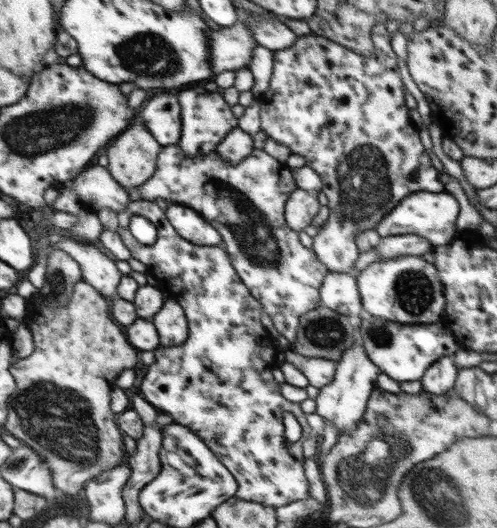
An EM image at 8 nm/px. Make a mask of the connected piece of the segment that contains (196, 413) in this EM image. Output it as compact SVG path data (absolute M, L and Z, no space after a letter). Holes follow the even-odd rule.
M138 199L135 201L129 201L129 203L117 213L117 229L115 233L120 236L121 241L124 243L124 246L129 250L130 256L138 260L138 262L142 262L142 264L146 267L147 275L152 282L158 283L163 286L163 288L169 294L169 297L178 302L178 306L182 308L183 313L185 314L187 320L187 338L182 342L182 344L172 345L172 346L162 346L158 345L154 351L154 361L147 366L146 373L142 378L142 384L139 385L136 390L140 396L146 400L146 402L152 407L154 407L157 412L166 413L170 418L172 418L174 423L180 423L180 426L189 427L195 435L208 446L208 450L212 452L216 458L224 465L224 468L228 470L228 472L235 477L235 481L238 483L238 492L234 494L236 498L239 498L241 501L250 501L257 502L266 506L279 507L287 505L288 503L299 501L302 499L306 499L308 494L308 483L306 477L303 473L303 459L304 455L301 451L301 446L303 440L308 438L308 432L310 432L310 428L306 426L307 414L304 412L300 412L299 404L292 404L292 402L286 402L280 394L278 394L278 384L272 380L272 376L270 376L270 372L272 372L272 366L274 366L274 354L276 354L276 350L274 350L274 340L266 334L265 328L260 326L260 320L258 320L258 316L260 316L260 303L256 301L250 294L248 294L248 290L246 286L240 282L240 278L235 274L235 271L232 269L230 265L230 259L226 254L226 251L222 245L217 246L200 246L198 243L188 242L187 239L182 238L179 233L174 229L171 223L168 222L164 211L162 211L154 202L148 200ZM131 216L142 216L142 218L146 218L149 220L155 227L157 232L156 240L154 244L150 246L144 246L137 242L137 240L131 235L131 232L128 228L128 223ZM240 364L248 364L250 368L250 372L248 374L254 374L256 376L256 380L254 382L242 382L242 378L244 378L244 372L242 372L242 366ZM287 412L292 414L297 420L298 424L301 426L301 439L292 442L291 444L286 445L284 443L284 435L283 435L283 426L282 426L282 413Z

